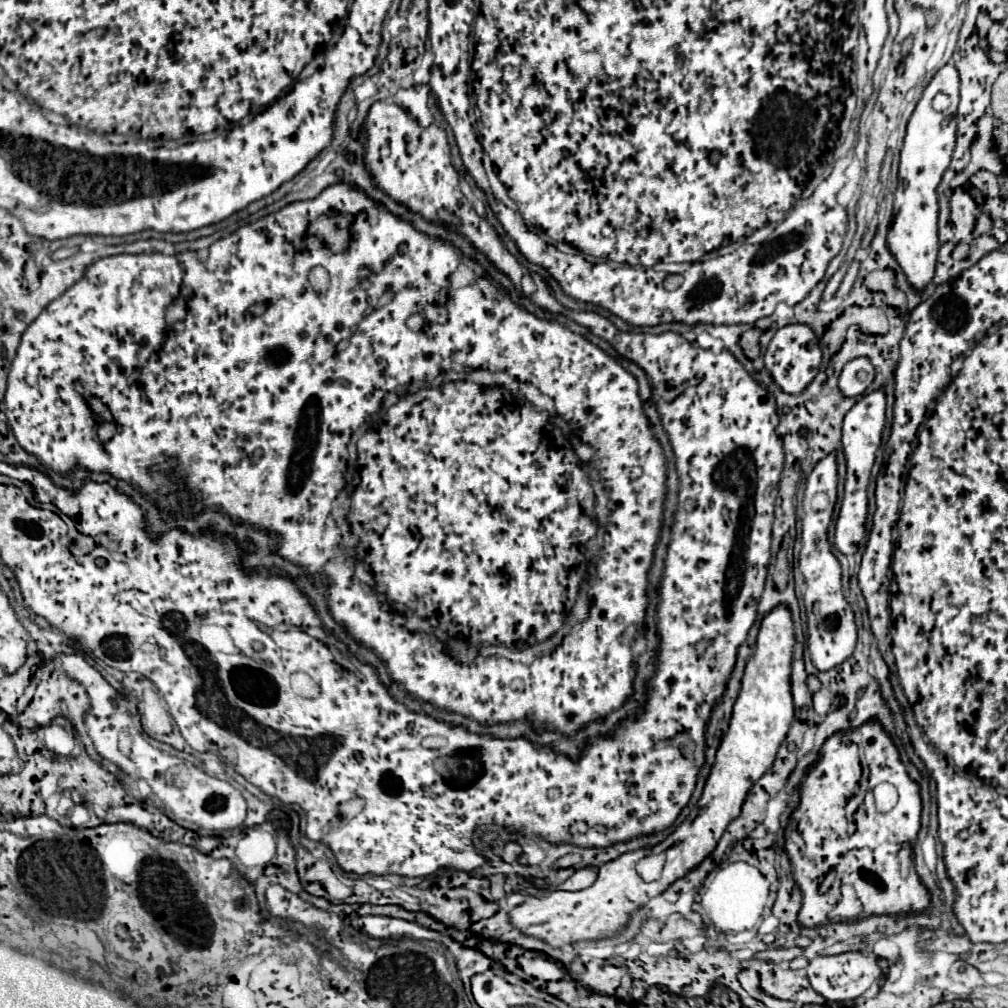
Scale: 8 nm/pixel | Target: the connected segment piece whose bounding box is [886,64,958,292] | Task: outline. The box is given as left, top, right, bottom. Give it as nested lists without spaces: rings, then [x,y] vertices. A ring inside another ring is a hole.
[[[952,64],[942,66],[936,76],[926,86],[914,114],[908,120],[908,130],[900,154],[900,172],[898,172],[898,188],[894,194],[894,218],[886,238],[886,246],[892,256],[898,260],[904,276],[922,292],[930,280],[934,278],[934,266],[938,256],[938,198],[936,186],[942,180],[944,170],[948,168],[954,152],[957,138],[958,109],[958,70]],[[938,92],[946,92],[950,96],[950,106],[944,112],[936,112],[932,108],[932,100]]]

